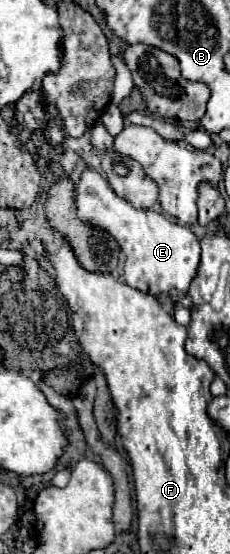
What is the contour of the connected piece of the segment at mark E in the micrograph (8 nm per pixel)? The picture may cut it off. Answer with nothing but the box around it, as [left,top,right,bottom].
[75,166,199,302]

